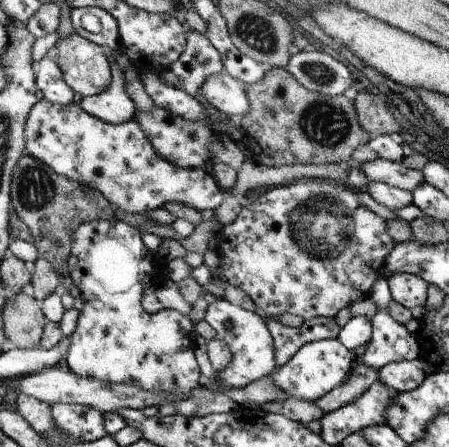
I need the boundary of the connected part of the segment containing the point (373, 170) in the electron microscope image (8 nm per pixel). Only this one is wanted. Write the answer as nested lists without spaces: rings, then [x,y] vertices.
[[[374,159],[360,165],[362,173],[368,182],[383,182],[387,185],[412,192],[423,181],[420,170],[412,170],[401,162],[390,162],[384,159]]]

